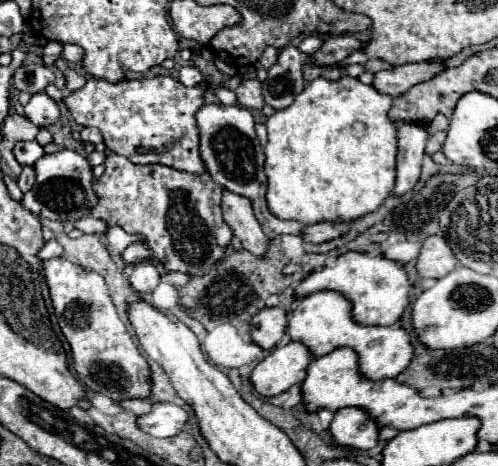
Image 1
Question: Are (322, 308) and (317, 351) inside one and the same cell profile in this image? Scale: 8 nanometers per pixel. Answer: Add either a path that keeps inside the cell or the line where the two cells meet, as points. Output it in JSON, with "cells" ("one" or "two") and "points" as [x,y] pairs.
{"cells":"one","points":[[315,329]]}

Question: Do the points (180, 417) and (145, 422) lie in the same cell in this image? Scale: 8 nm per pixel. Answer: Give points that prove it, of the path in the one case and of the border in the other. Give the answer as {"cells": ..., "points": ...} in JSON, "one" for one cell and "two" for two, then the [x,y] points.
{"cells":"one","points":[[162,419]]}

